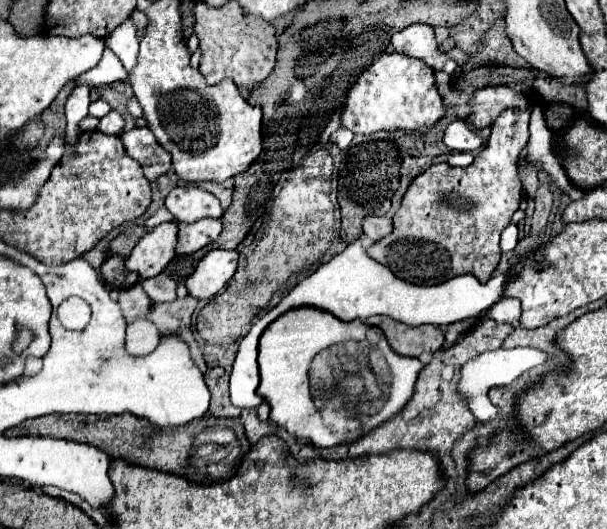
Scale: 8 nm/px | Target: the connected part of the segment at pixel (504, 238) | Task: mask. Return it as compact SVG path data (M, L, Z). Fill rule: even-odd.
M507 225L507 229L501 233L501 251L513 251L517 245L517 225Z

